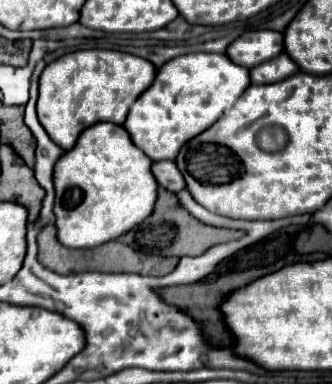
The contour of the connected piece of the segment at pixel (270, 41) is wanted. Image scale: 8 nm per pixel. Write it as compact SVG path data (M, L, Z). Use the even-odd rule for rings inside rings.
M251 30L229 44L227 56L245 68L267 62L283 52L283 34L275 30Z

